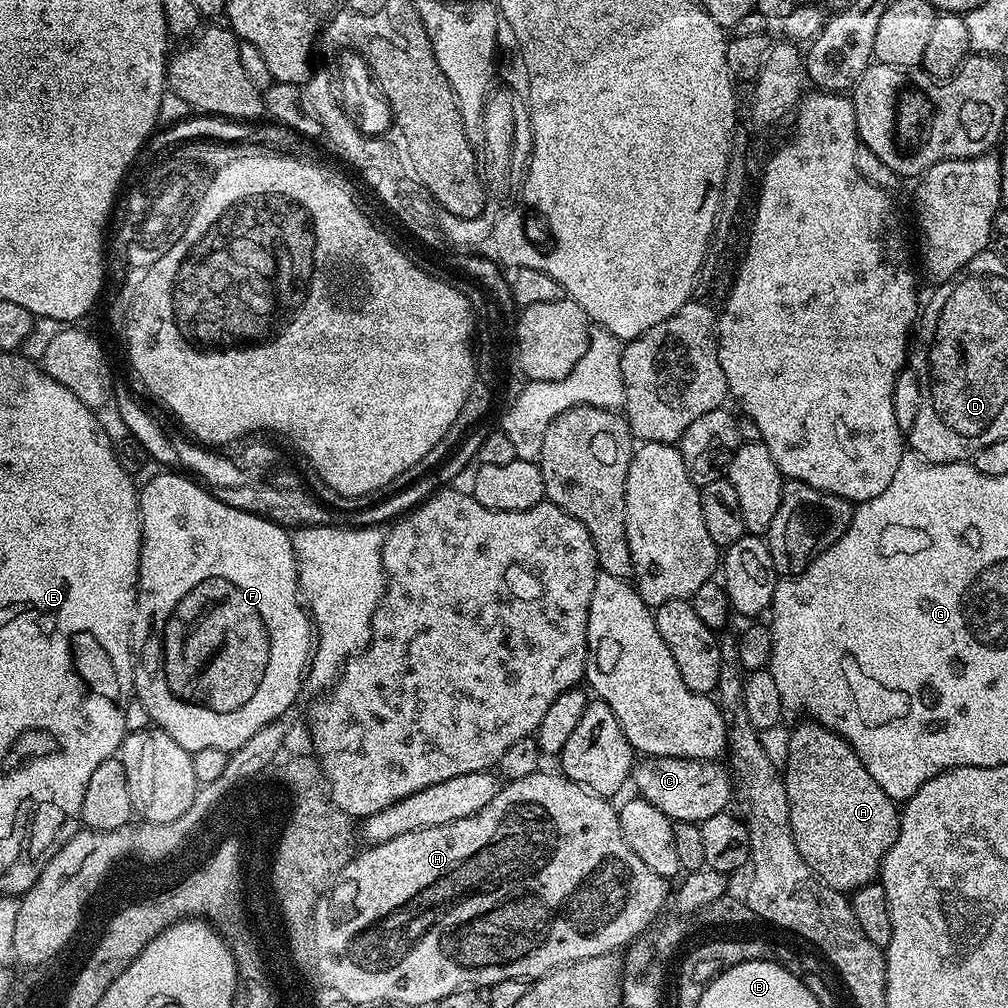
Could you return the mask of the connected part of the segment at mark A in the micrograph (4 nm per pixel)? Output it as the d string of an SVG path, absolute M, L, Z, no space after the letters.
M815 722L800 724L788 736L788 761L782 764L786 786L786 798L790 806L788 825L798 846L798 854L810 866L812 874L836 892L851 894L857 888L873 883L879 877L880 863L894 846L900 829L900 813L897 801L891 800L874 782L870 770L862 766L858 754L843 736Z

